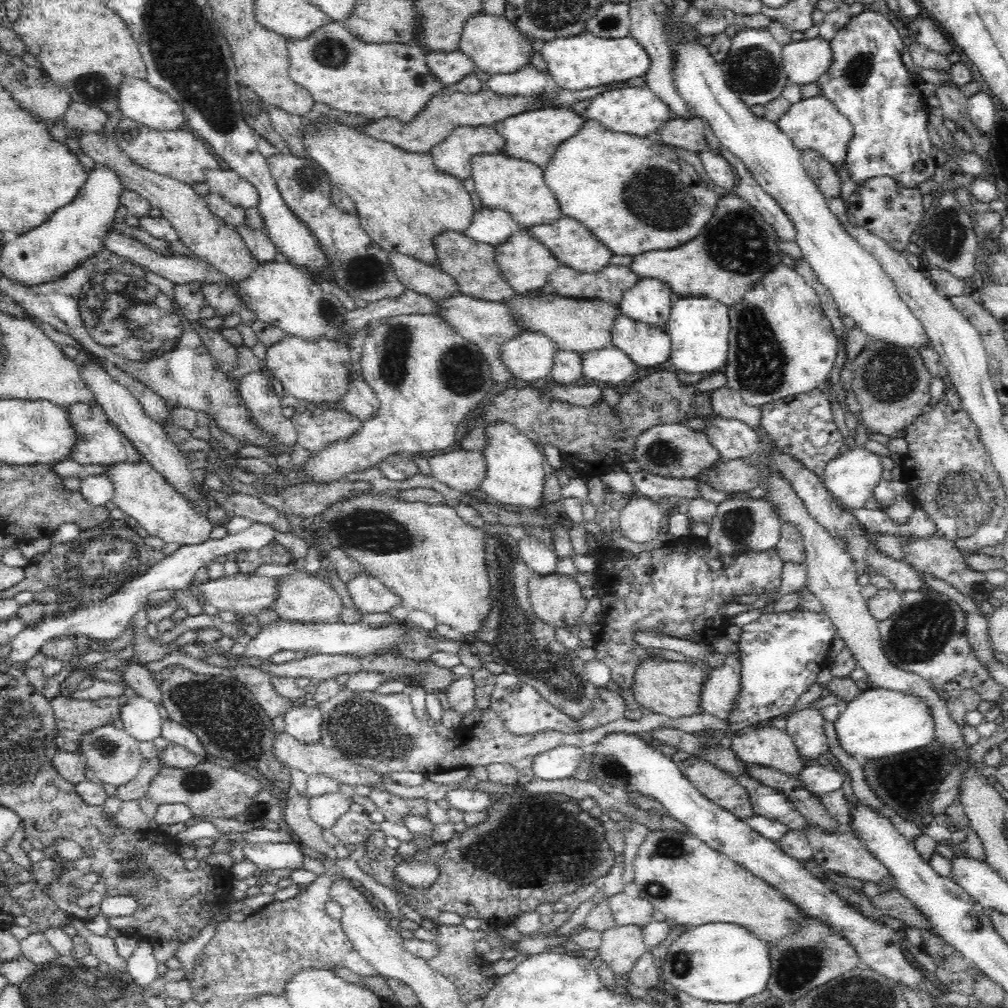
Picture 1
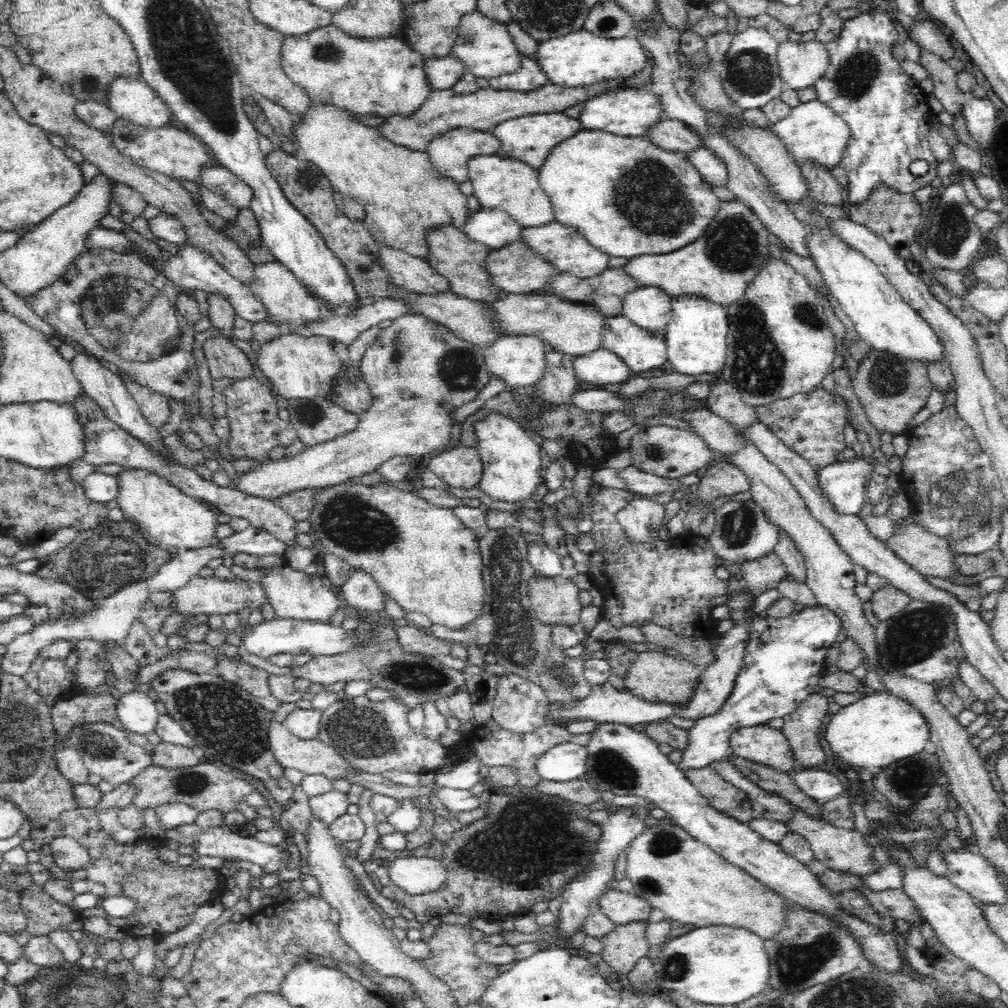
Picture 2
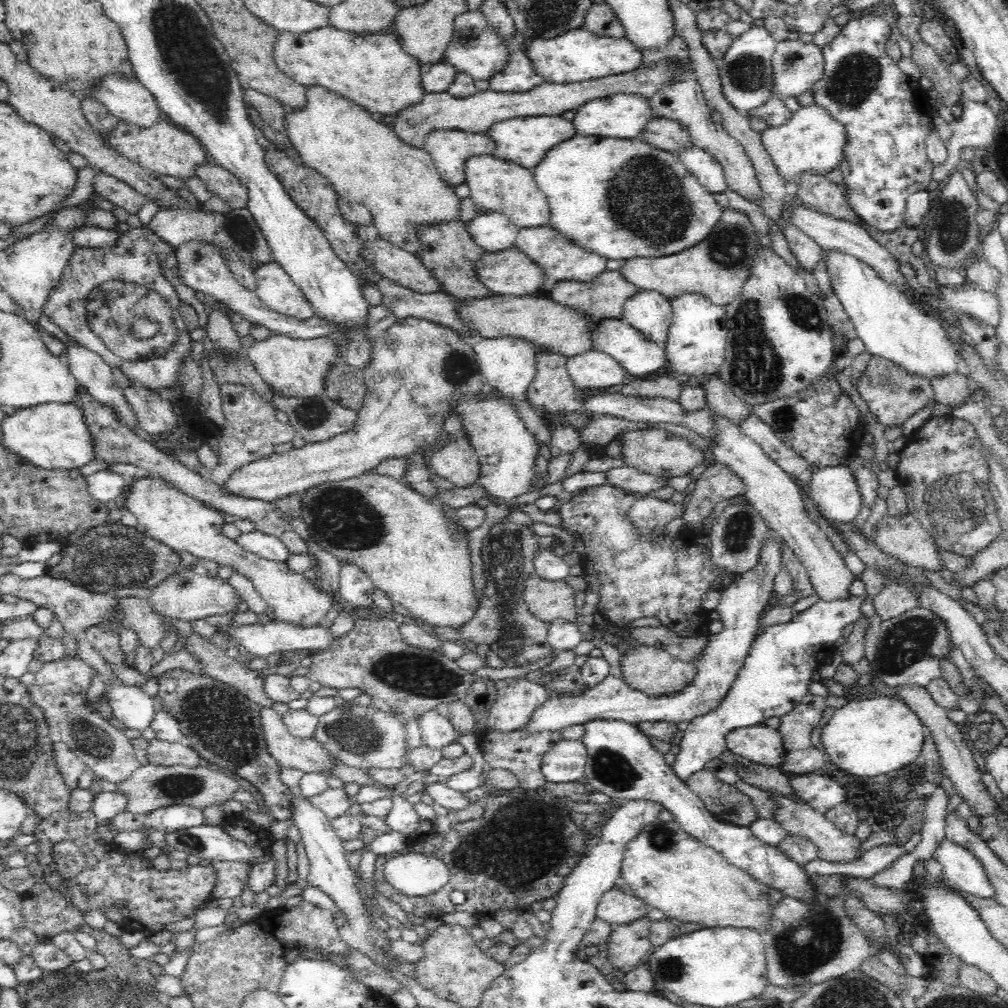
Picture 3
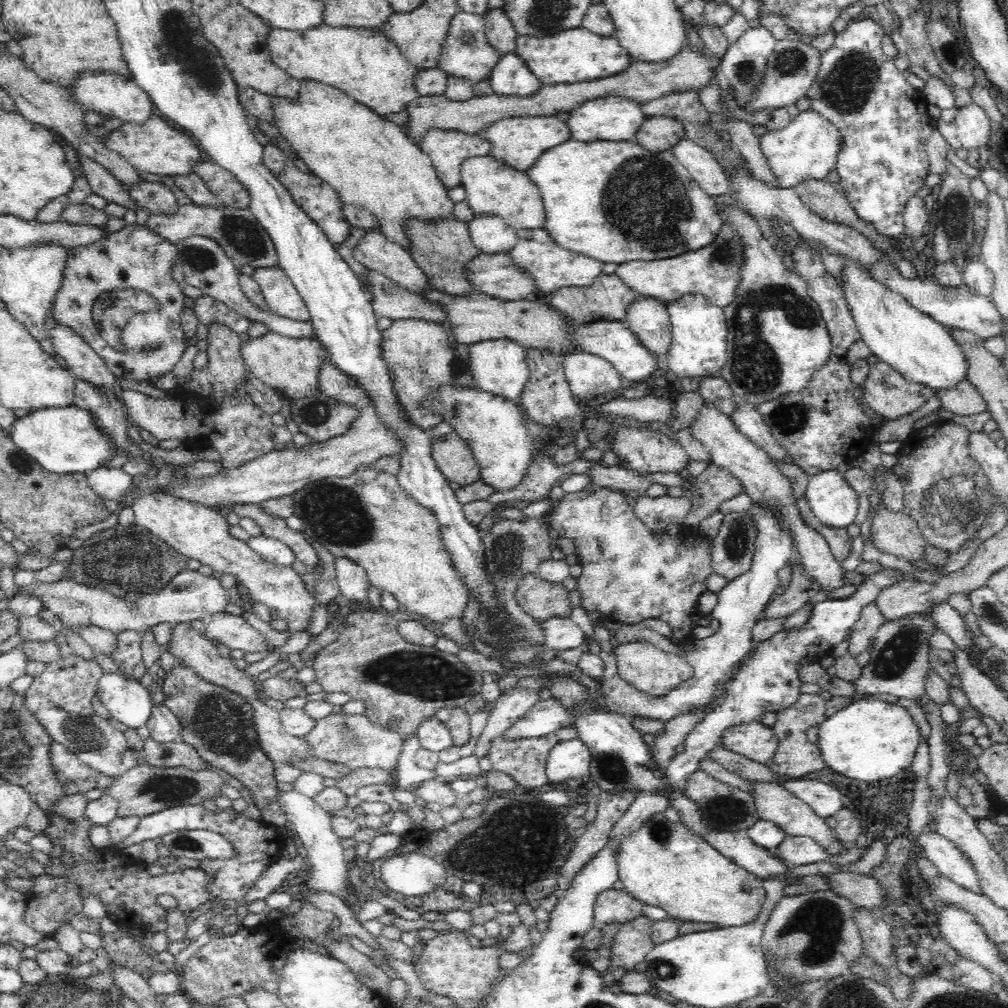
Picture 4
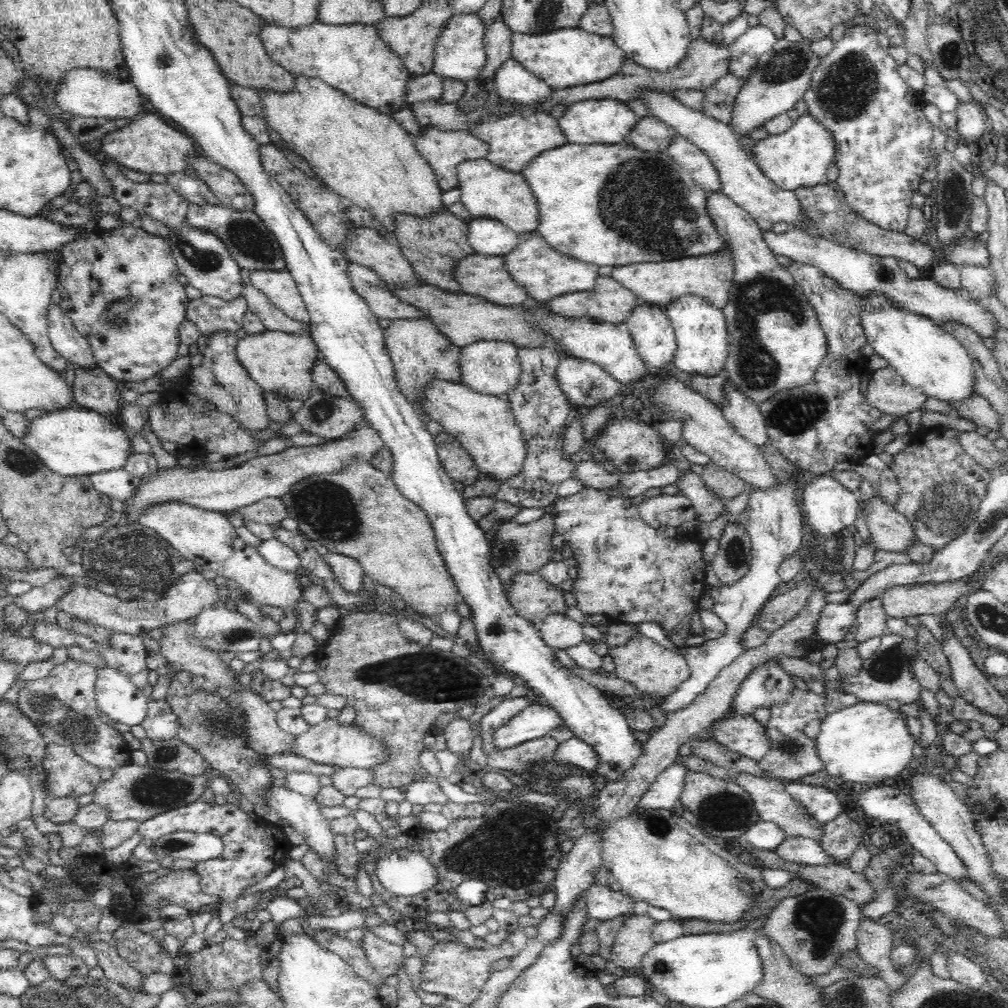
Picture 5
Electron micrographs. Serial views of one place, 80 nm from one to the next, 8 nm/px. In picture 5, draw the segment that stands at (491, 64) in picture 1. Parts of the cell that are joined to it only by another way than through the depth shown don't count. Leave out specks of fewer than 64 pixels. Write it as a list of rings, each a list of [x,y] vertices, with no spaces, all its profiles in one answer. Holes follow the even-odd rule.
[[[476,13],[453,14],[435,37],[432,74],[442,80],[464,81],[476,78],[486,60],[483,43],[485,31],[484,25]]]

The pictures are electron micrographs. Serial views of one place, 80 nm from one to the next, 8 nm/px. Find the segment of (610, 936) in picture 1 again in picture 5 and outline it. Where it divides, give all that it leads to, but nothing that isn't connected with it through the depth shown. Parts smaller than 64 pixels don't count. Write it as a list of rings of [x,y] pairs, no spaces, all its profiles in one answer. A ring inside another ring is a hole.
[[[630,915],[614,939],[609,960],[623,969],[636,968],[642,957],[657,943],[652,929],[657,924],[647,915]]]

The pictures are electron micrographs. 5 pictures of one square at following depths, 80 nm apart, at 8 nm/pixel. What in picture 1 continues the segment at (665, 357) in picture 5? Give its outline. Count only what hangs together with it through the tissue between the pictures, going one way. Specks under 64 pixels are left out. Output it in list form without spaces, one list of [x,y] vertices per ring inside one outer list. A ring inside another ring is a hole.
[[[642,278],[625,293],[618,307],[628,318],[647,326],[664,327],[674,299],[671,289],[660,280]]]

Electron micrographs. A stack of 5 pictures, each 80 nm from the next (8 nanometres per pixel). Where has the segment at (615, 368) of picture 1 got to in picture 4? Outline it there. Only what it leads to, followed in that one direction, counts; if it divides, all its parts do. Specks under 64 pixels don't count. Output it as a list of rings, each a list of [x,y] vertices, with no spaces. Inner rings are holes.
[[[576,351],[563,357],[563,376],[576,399],[604,396],[625,385],[612,363],[596,355]]]

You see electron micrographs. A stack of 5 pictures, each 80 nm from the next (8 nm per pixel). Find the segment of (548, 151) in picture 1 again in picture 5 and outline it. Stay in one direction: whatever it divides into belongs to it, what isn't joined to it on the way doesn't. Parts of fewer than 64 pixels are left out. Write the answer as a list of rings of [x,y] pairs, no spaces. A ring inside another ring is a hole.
[[[530,107],[515,108],[512,112],[488,111],[470,123],[467,130],[486,142],[488,148],[485,160],[488,160],[490,165],[510,173],[520,173],[536,156],[567,144],[558,130],[556,119],[547,111]]]

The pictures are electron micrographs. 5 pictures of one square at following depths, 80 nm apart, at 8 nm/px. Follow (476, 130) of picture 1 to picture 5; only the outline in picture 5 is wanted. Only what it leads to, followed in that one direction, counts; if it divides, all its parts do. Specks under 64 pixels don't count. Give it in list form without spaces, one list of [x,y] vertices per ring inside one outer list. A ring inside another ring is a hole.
[[[436,127],[421,128],[414,136],[413,144],[415,152],[430,166],[441,194],[457,188],[457,168],[460,164],[485,158],[488,148],[486,142],[467,129],[446,130]]]

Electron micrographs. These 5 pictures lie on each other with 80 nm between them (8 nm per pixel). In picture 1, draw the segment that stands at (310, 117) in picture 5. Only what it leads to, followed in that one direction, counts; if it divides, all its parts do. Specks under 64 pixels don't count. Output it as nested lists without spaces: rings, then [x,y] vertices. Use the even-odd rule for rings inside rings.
[[[324,121],[323,123],[310,124],[309,131],[304,131],[302,135],[304,135],[307,157],[314,160],[316,164],[322,167],[323,171],[330,176],[331,183],[338,188],[340,192],[346,194],[356,203],[357,216],[362,224],[362,229],[364,229],[369,237],[384,250],[387,250],[388,252],[398,252],[406,256],[411,256],[420,262],[437,266],[434,243],[431,242],[431,238],[438,236],[438,234],[442,233],[444,230],[454,230],[454,232],[465,233],[469,228],[475,214],[474,204],[472,204],[470,193],[465,190],[462,180],[455,179],[454,176],[439,172],[434,165],[433,157],[430,153],[407,152],[406,149],[397,148],[391,143],[386,143],[386,141],[376,140],[372,136],[369,136],[365,131],[362,131],[362,129],[348,126],[339,121]]]

